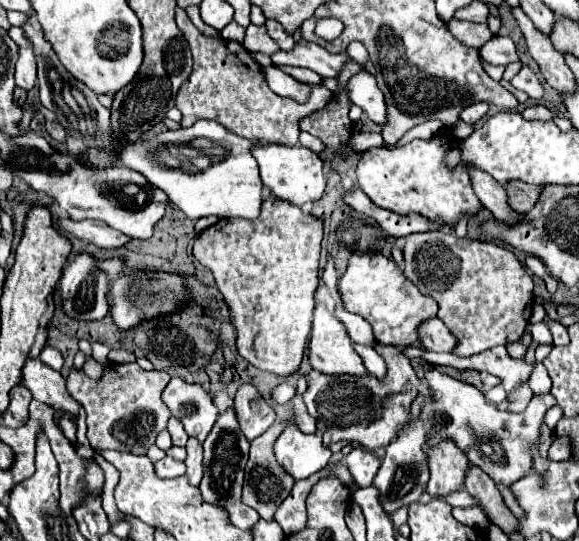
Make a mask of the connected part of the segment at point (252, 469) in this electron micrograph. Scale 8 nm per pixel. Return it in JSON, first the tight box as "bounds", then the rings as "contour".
{"bounds":[242,424,294,520],"contour":[[[274,424],[262,436],[258,436],[250,446],[250,460],[246,464],[242,500],[250,508],[254,508],[260,514],[262,520],[272,520],[274,512],[288,498],[288,494],[292,492],[292,486],[294,486],[294,478],[280,464],[276,464],[276,458],[274,458],[274,452],[272,452],[272,446],[274,446],[274,442],[276,442],[276,438],[280,436],[282,430],[284,430],[284,424]]]}

